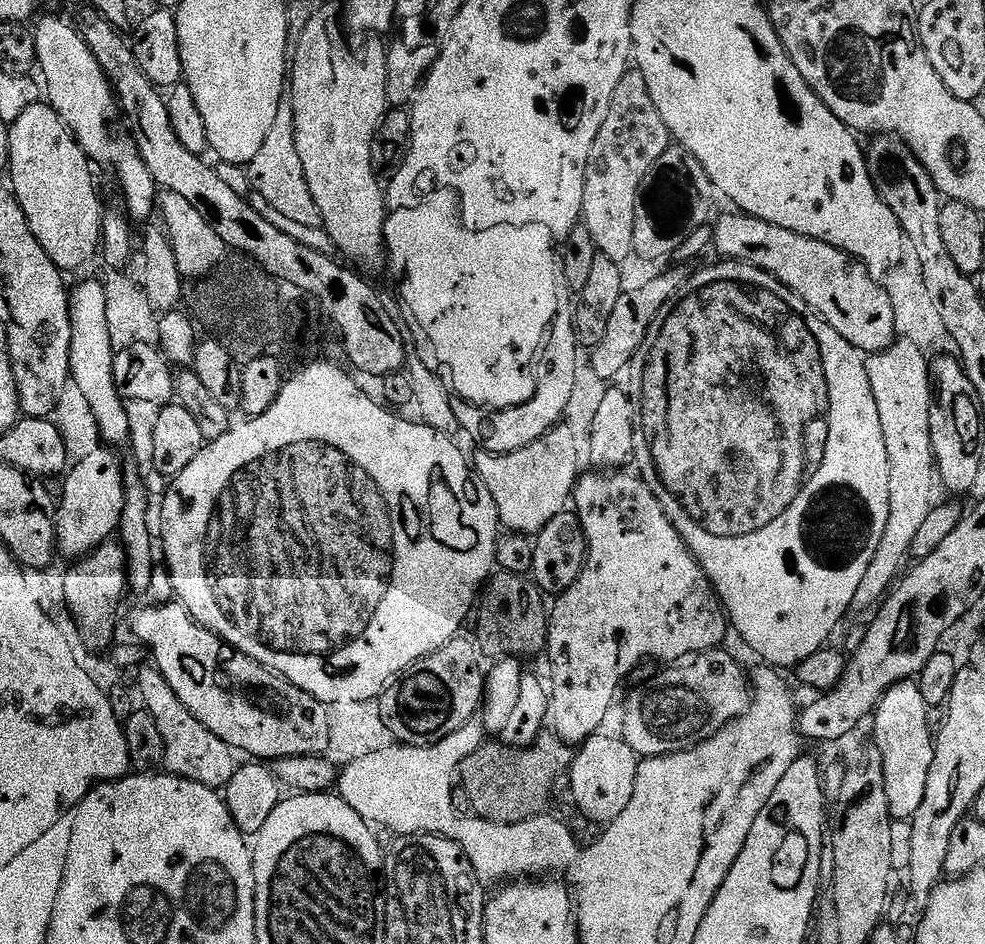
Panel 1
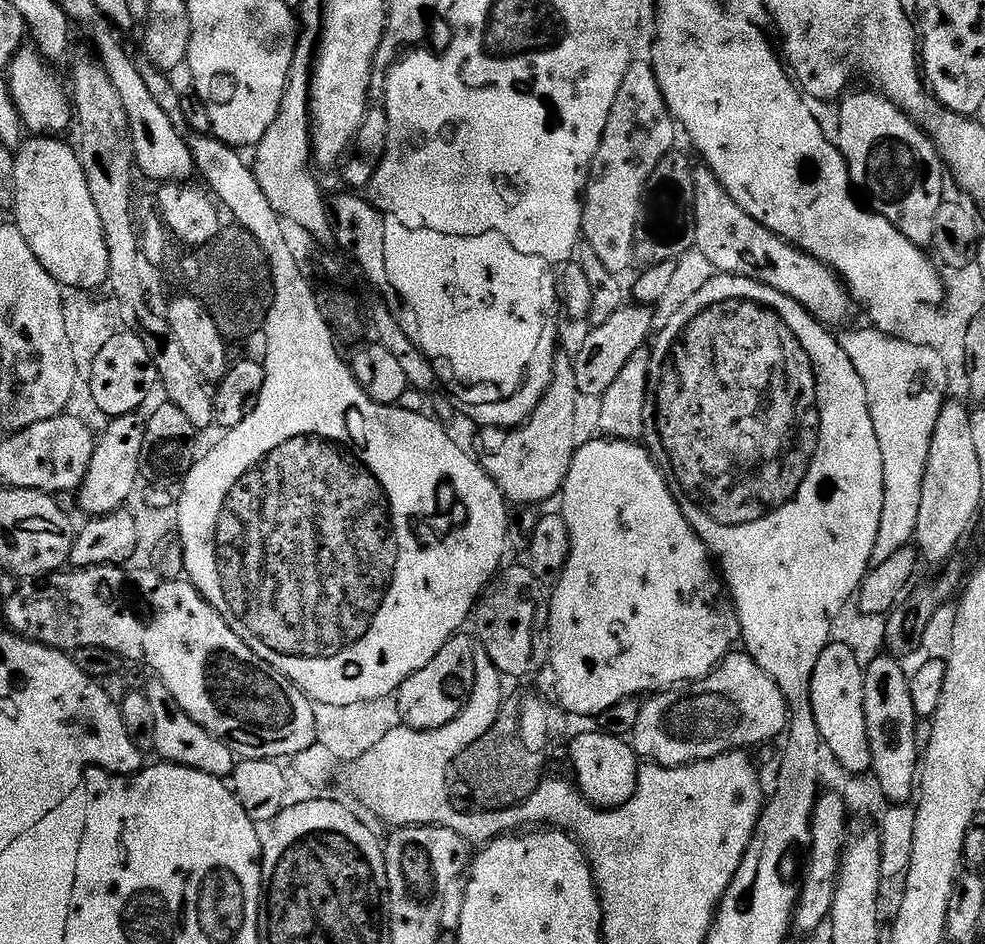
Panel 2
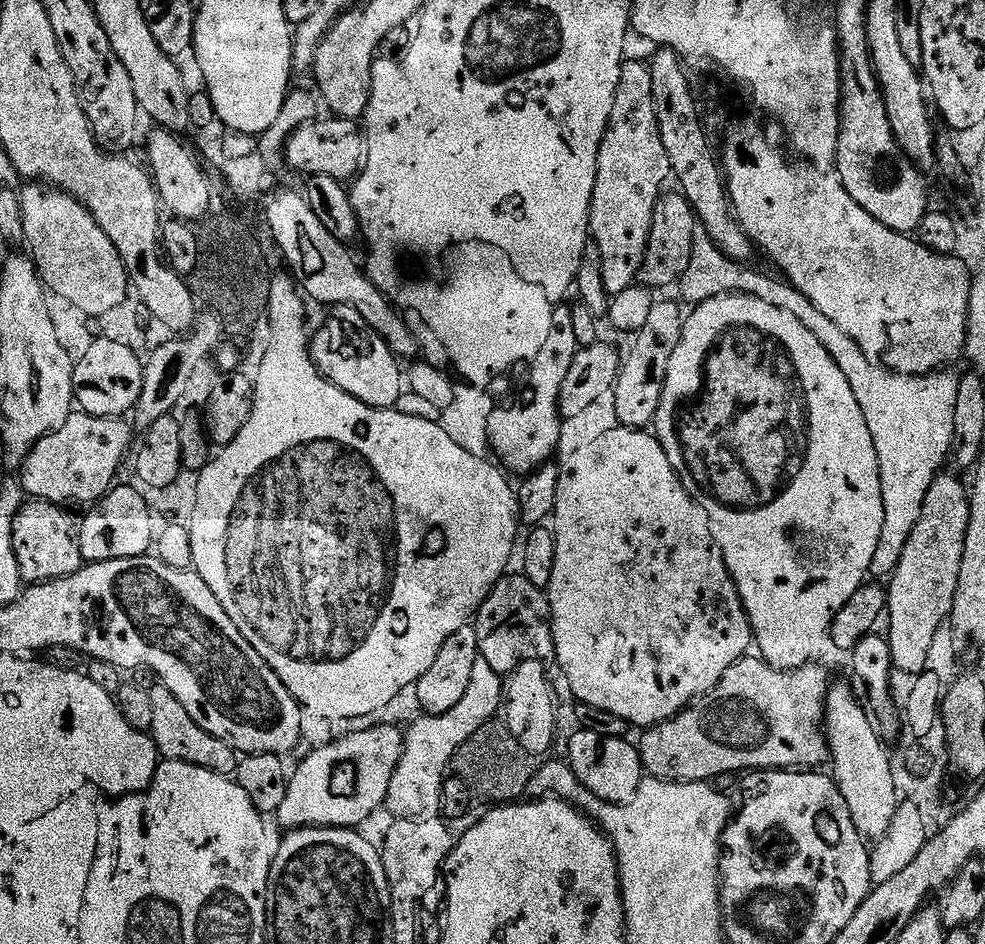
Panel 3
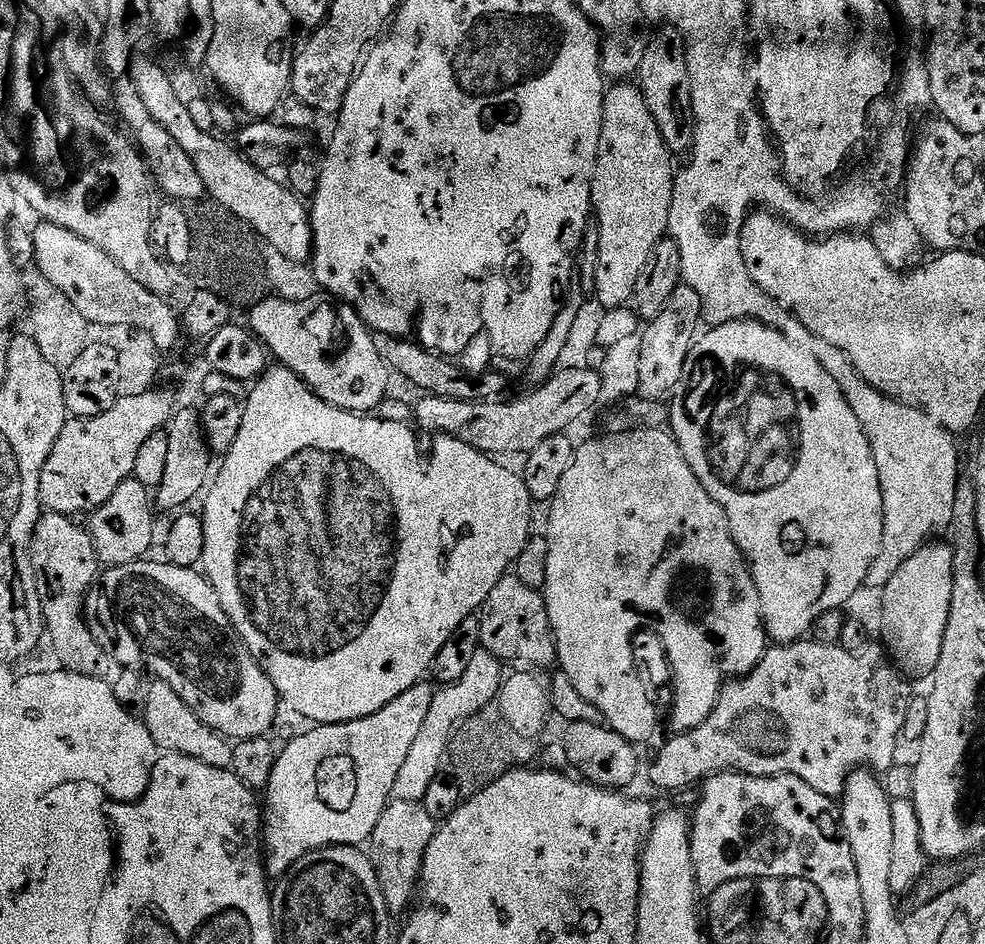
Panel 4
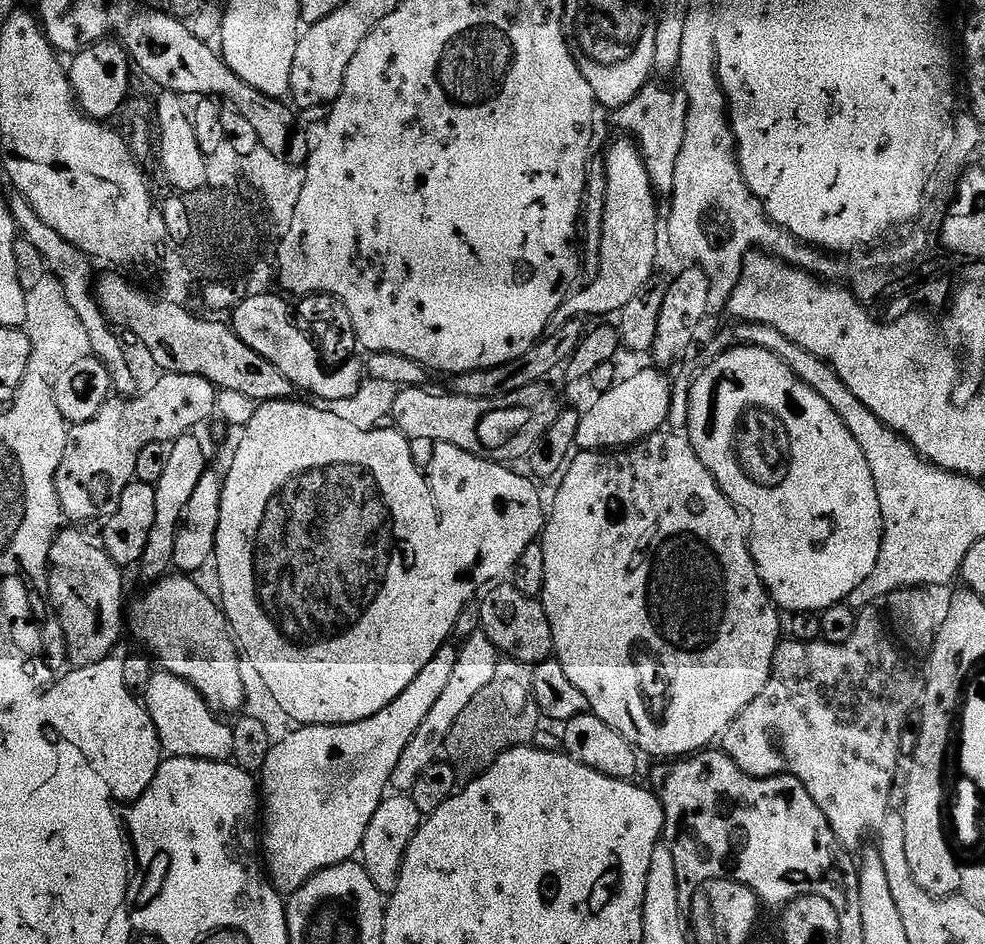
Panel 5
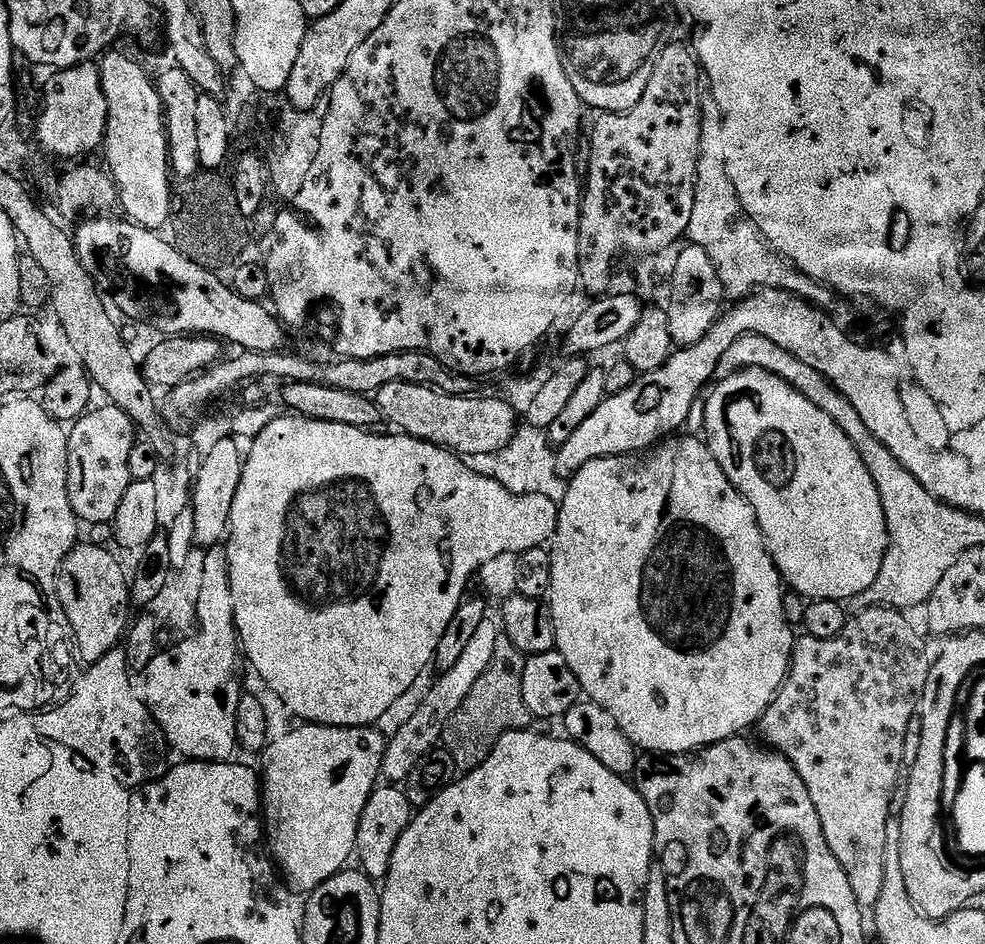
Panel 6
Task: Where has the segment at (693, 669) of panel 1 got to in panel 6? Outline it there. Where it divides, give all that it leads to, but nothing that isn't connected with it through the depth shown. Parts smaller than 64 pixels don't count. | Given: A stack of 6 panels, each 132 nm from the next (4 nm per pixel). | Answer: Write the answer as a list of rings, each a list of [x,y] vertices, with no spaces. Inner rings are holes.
[[[867,608],[864,612],[855,613],[838,638],[814,638],[801,635],[792,650],[792,665],[788,667],[788,676],[784,684],[776,691],[776,697],[764,711],[758,721],[758,729],[764,735],[763,743],[773,752],[778,752],[789,760],[794,770],[806,782],[806,790],[810,790],[810,802],[814,802],[814,810],[818,810],[818,818],[822,822],[822,830],[834,858],[842,862],[842,870],[846,870],[846,878],[850,878],[850,890],[854,890],[854,898],[858,898],[861,909],[875,909],[878,894],[882,894],[882,877],[886,875],[886,822],[893,815],[892,795],[896,792],[896,783],[901,783],[904,768],[904,747],[906,746],[906,730],[910,722],[917,719],[920,699],[924,697],[928,681],[929,657],[924,657],[924,648],[920,645],[920,636],[916,628],[907,620],[903,611],[895,608]]]

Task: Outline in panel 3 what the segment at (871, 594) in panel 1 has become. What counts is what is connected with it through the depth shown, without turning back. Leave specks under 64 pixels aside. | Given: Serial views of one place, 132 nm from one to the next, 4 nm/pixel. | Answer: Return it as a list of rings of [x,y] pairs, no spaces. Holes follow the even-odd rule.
[[[700,230],[696,233],[694,246],[691,248],[690,264],[681,276],[680,287],[682,286],[685,298],[693,305],[732,292],[762,298],[764,302],[778,306],[779,309],[784,309],[794,315],[794,318],[798,318],[798,322],[802,322],[802,326],[806,326],[806,330],[810,330],[810,334],[814,334],[814,338],[818,338],[818,342],[826,346],[834,362],[838,362],[842,374],[846,374],[846,380],[850,382],[850,390],[854,390],[854,398],[858,398],[858,406],[862,406],[862,418],[866,418],[866,426],[870,426],[870,438],[874,438],[874,450],[878,454],[884,521],[882,538],[878,538],[878,550],[874,550],[871,575],[891,577],[899,564],[899,559],[902,558],[907,539],[910,538],[911,531],[918,522],[927,491],[945,467],[944,459],[946,461],[949,459],[954,442],[954,406],[958,403],[960,376],[952,373],[952,370],[937,370],[929,372],[926,376],[907,376],[901,372],[891,372],[889,368],[870,359],[858,346],[858,342],[854,342],[840,327],[830,322],[830,318],[826,318],[826,314],[822,314],[818,306],[810,302],[810,298],[806,298],[785,281],[779,279],[776,281],[748,267],[750,266],[741,261],[730,259],[709,239],[706,232]]]

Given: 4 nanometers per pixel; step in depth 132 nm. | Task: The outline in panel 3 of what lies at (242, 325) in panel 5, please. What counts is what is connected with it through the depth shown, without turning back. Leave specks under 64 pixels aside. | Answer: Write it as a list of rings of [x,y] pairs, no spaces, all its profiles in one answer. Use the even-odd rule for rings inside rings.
[[[338,305],[331,309],[330,314],[332,317],[317,332],[315,329],[310,336],[312,360],[315,361],[320,373],[334,386],[346,390],[346,394],[358,398],[358,402],[362,402],[366,406],[395,409],[400,394],[406,388],[405,381],[402,379],[402,370],[400,374],[401,361],[382,337],[366,324],[366,319],[350,306]]]

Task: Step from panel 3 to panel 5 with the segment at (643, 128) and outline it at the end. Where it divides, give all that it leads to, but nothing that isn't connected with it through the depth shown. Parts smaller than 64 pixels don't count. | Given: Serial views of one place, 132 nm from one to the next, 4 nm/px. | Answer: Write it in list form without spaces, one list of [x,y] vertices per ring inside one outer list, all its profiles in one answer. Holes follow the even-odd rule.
[[[620,138],[608,148],[608,157],[604,160],[604,217],[602,218],[602,238],[600,244],[600,261],[596,267],[596,275],[591,277],[589,288],[573,291],[562,306],[554,314],[551,322],[553,329],[558,329],[567,324],[568,320],[587,318],[586,316],[608,316],[618,314],[646,286],[648,280],[653,279],[656,268],[656,251],[662,248],[662,212],[656,209],[658,193],[652,187],[648,167],[640,147],[631,138]]]

